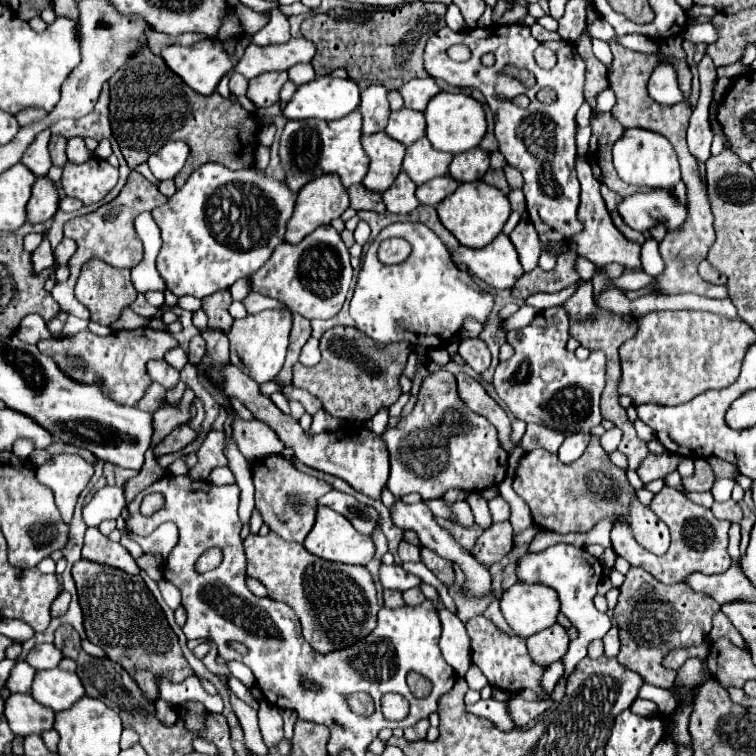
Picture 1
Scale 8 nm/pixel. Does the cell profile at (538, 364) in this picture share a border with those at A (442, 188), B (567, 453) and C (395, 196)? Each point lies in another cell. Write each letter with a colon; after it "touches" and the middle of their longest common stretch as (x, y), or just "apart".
A: apart
B: touches (578, 432)
C: apart

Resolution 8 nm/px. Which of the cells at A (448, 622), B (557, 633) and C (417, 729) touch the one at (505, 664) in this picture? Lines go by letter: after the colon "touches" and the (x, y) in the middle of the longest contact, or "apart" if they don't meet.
A: touches (469, 642)
B: touches (530, 656)
C: apart

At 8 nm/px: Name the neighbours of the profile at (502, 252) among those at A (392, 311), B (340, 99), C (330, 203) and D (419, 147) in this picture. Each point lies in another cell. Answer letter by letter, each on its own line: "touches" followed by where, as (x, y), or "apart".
A: touches (451, 260)
B: apart
C: apart
D: apart

